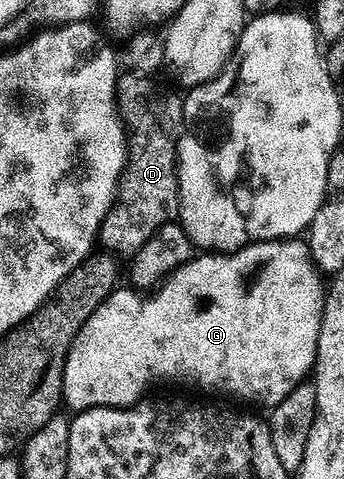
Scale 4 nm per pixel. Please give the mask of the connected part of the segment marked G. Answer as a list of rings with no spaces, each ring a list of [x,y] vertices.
[[[300,237],[278,238],[275,242],[253,242],[250,246],[236,252],[201,252],[191,257],[185,265],[173,271],[153,293],[146,296],[136,289],[121,290],[114,289],[108,294],[87,316],[83,328],[79,328],[79,336],[75,336],[73,346],[65,361],[63,372],[63,395],[64,405],[70,406],[70,411],[90,410],[93,406],[132,406],[142,401],[145,389],[152,382],[160,378],[182,378],[185,382],[194,382],[205,390],[218,390],[221,394],[230,394],[233,398],[242,398],[245,402],[262,402],[266,408],[277,406],[284,400],[296,386],[310,377],[317,361],[317,341],[321,328],[321,317],[325,312],[325,296],[327,293],[326,283],[321,283],[322,271],[316,262],[313,261],[313,253],[309,250],[308,241]]]

